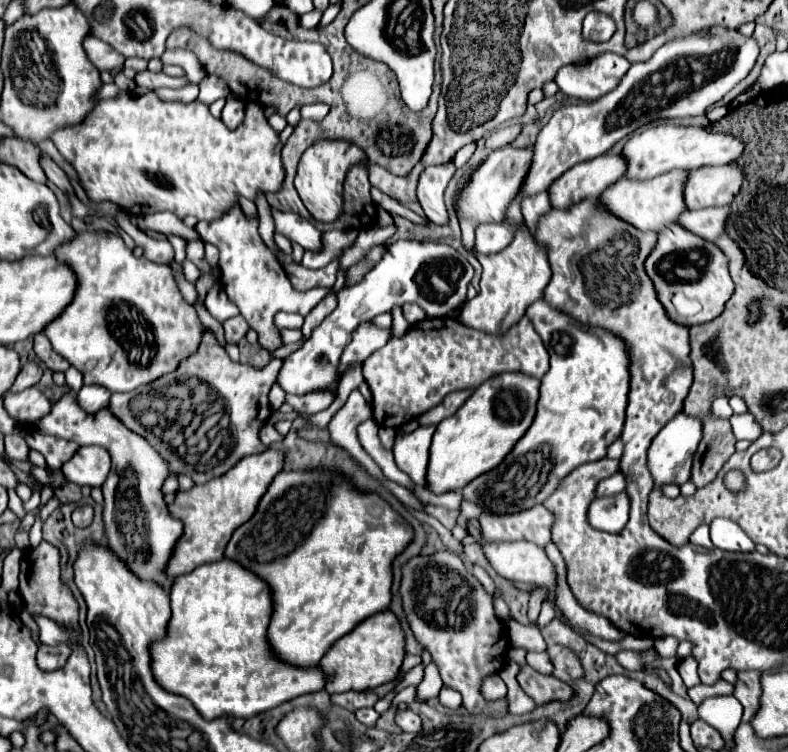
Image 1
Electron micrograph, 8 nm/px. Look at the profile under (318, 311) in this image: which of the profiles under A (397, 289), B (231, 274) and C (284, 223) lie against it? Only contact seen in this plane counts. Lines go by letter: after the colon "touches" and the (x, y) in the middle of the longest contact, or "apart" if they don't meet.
A: touches (323, 319)
B: touches (317, 302)
C: apart

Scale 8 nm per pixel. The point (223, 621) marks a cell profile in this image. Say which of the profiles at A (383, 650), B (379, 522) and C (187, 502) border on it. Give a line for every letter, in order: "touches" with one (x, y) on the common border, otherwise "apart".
A: touches (323, 676)
B: touches (269, 616)
C: touches (199, 565)

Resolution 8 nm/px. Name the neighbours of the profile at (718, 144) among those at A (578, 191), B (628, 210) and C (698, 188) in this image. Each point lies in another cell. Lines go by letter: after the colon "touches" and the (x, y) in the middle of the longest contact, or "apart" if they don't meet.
A: touches (625, 164)
B: touches (655, 176)
C: touches (711, 165)

